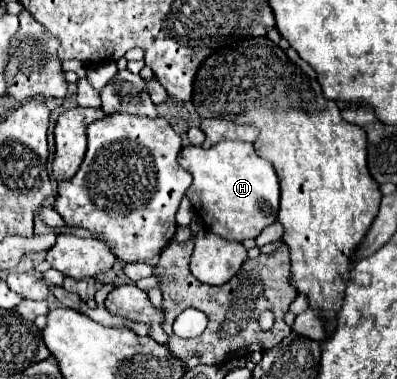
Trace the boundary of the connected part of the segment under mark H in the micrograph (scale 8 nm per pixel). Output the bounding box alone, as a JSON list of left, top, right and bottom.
[178,140,280,242]

